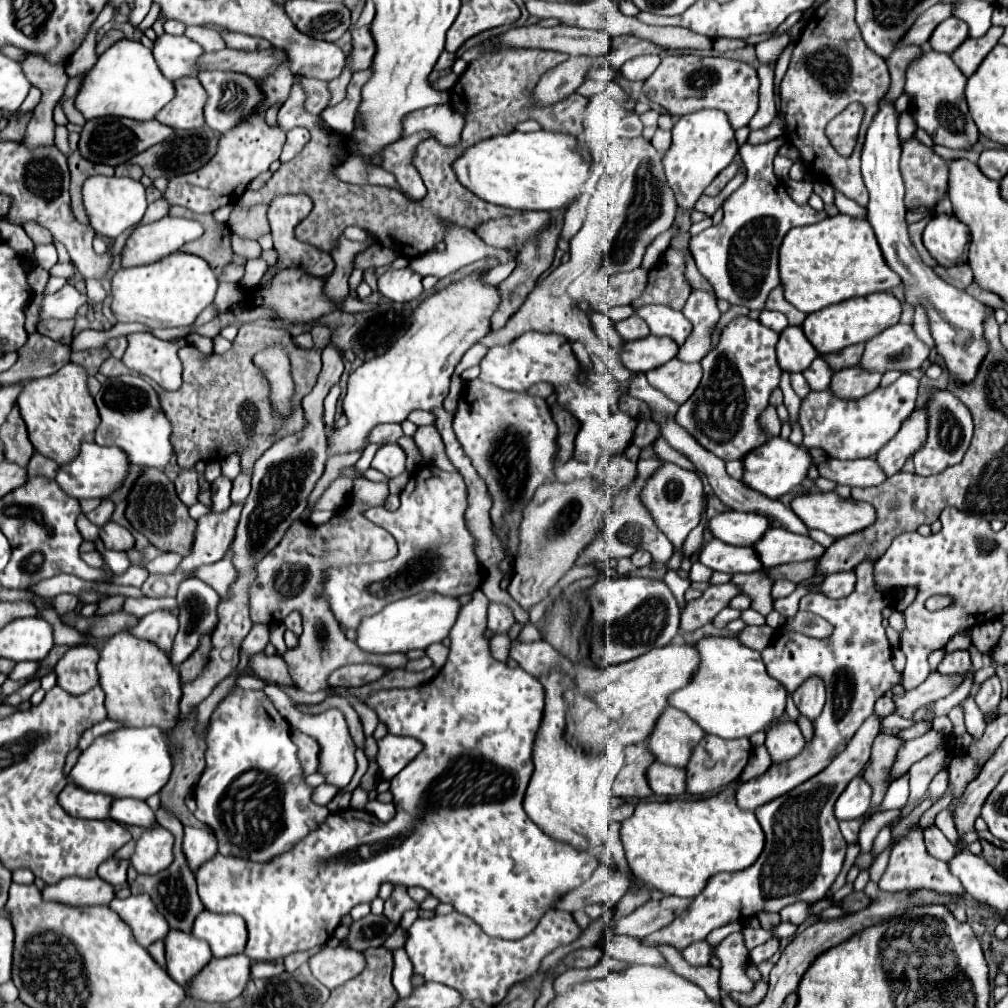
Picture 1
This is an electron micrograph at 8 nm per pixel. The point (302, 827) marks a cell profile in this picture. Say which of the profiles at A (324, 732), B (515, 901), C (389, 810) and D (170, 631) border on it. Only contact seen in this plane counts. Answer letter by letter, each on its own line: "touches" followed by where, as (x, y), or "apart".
A: touches (276, 709)
B: touches (274, 857)
C: apart
D: apart

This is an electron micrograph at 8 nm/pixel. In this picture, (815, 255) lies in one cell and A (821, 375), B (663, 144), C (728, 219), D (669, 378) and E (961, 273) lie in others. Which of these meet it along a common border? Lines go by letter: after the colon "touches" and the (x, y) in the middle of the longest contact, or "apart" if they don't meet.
A: apart
B: apart
C: touches (782, 241)
D: apart
E: apart

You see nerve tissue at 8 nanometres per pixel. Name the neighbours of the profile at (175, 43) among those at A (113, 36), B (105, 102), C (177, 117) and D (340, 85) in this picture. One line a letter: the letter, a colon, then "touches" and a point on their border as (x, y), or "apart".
A: apart
B: touches (159, 68)
C: touches (183, 76)
D: apart

